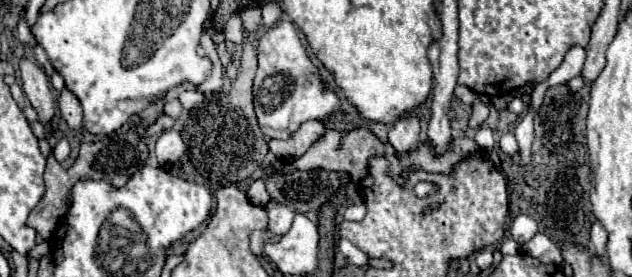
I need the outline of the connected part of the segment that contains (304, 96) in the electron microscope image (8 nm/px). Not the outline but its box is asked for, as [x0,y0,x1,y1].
[254,21,338,139]

